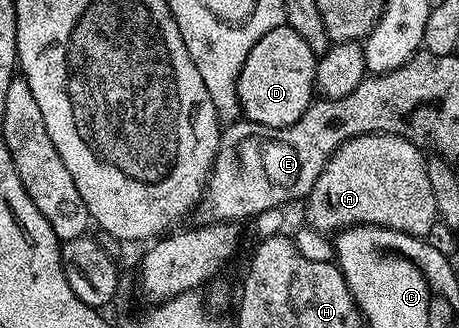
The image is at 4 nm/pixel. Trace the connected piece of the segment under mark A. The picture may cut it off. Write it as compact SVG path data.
M368 133L343 142L309 192L304 224L326 235L356 225L375 225L428 238L439 218L435 191L431 191L431 179L427 179L429 161L421 153L422 146L394 133Z

